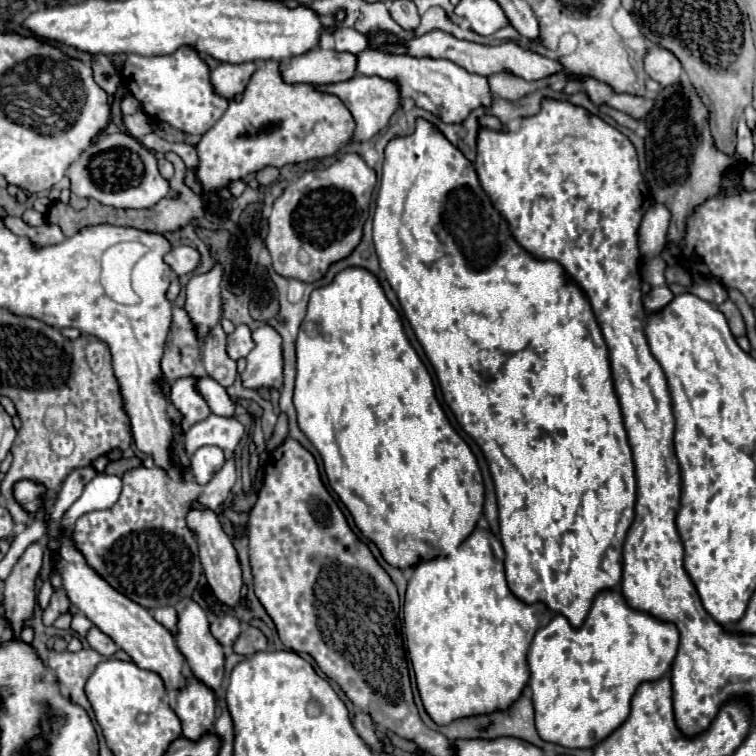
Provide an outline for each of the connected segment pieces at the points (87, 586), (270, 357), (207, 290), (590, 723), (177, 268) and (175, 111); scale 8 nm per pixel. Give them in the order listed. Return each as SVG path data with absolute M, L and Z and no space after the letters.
M63 528L63 530L55 530L55 534L49 530L45 534L47 540L47 548L51 552L51 562L55 572L61 578L61 588L65 590L67 598L71 600L71 604L81 610L101 632L105 632L121 650L125 650L131 660L145 670L157 672L165 686L169 690L179 690L185 684L185 676L183 676L183 654L177 650L175 646L175 638L169 630L165 630L151 614L147 608L135 604L133 600L129 600L127 596L123 596L121 592L117 592L115 588L111 588L87 562L85 556L75 548L73 544L73 536L71 530Z
M269 324L253 330L255 348L247 354L247 368L241 374L245 388L283 388L281 336Z
M217 262L209 272L195 274L187 284L185 310L199 336L205 336L221 320L221 276L223 266Z
M619 588L599 592L585 622L579 628L573 628L561 614L553 616L547 626L537 630L527 654L535 728L539 736L547 742L567 748L591 748L595 742L607 738L615 728L619 728L619 724L623 724L623 720L627 720L631 696L635 694L637 686L645 680L659 680L669 672L677 654L677 646L679 632L675 624L657 620L647 612L631 608Z
M173 246L167 254L165 254L165 264L177 274L177 276L183 276L183 274L189 274L197 268L199 264L199 252L191 246Z
M177 48L171 56L139 56L129 54L123 66L123 82L131 94L141 102L145 114L153 122L167 122L173 128L189 134L205 134L227 110L227 100L213 92L209 80L209 66L201 56L189 48Z

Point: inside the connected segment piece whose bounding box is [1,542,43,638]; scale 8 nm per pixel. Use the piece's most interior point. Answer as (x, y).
(18, 604)

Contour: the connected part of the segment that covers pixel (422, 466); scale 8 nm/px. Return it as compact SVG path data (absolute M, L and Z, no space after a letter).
M355 266L345 268L345 270L337 272L337 276L329 284L319 286L311 292L307 316L301 322L299 336L297 336L297 380L295 380L293 402L297 408L299 428L309 438L309 442L319 450L331 488L337 492L341 502L351 512L355 526L379 546L383 558L391 566L409 568L409 566L417 564L421 558L441 556L441 554L445 554L447 546L461 544L473 532L477 520L481 518L483 498L485 498L483 478L481 478L477 460L475 460L471 448L467 446L467 442L449 424L449 420L447 420L447 416L445 416L445 412L443 412L443 408L435 396L433 380L431 380L425 364L421 362L421 358L417 356L417 352L413 350L413 346L409 344L409 340L405 336L399 312L391 306L391 302L387 300L385 292L383 292L379 278L371 270L355 268Z

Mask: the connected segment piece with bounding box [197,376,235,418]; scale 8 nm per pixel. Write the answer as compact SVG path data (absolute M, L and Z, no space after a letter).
M201 376L197 388L203 394L203 398L207 400L207 404L209 404L213 414L225 416L225 418L235 416L235 402L231 400L231 396L227 394L227 390L221 384L211 380L209 376Z

